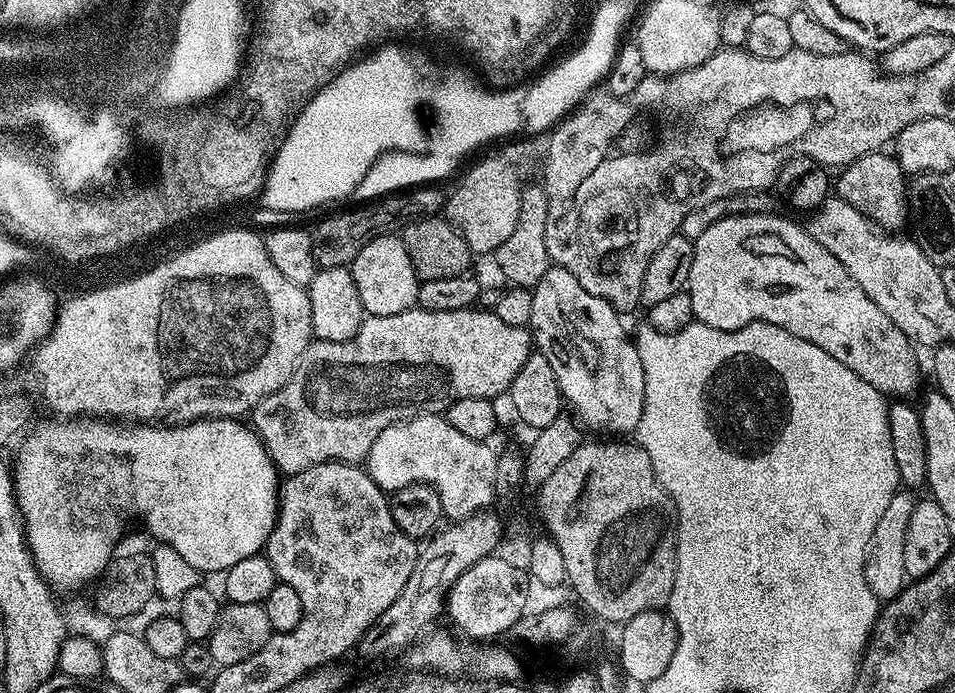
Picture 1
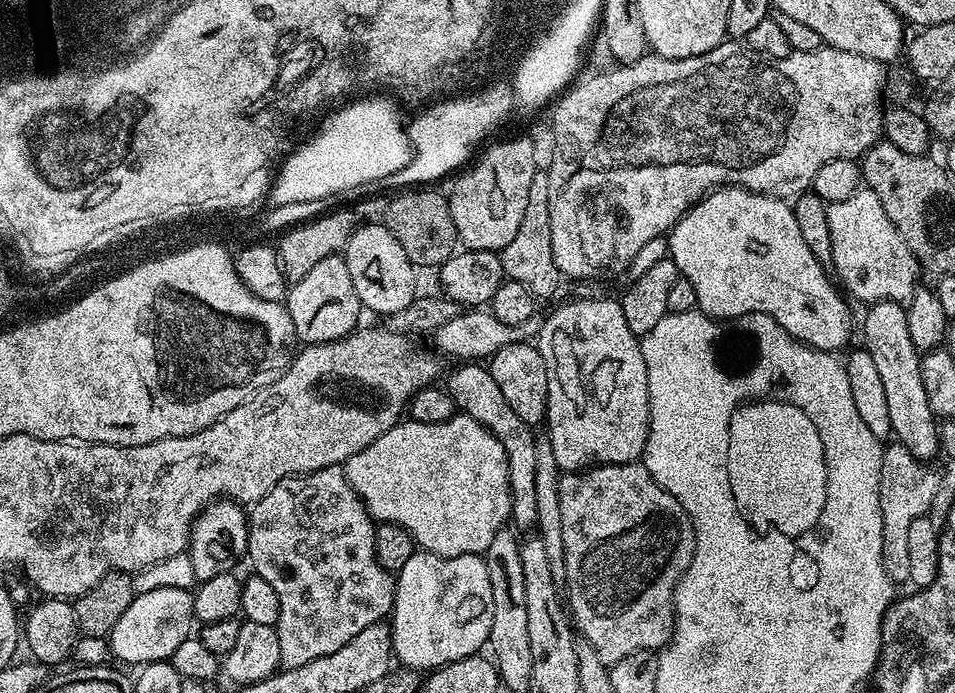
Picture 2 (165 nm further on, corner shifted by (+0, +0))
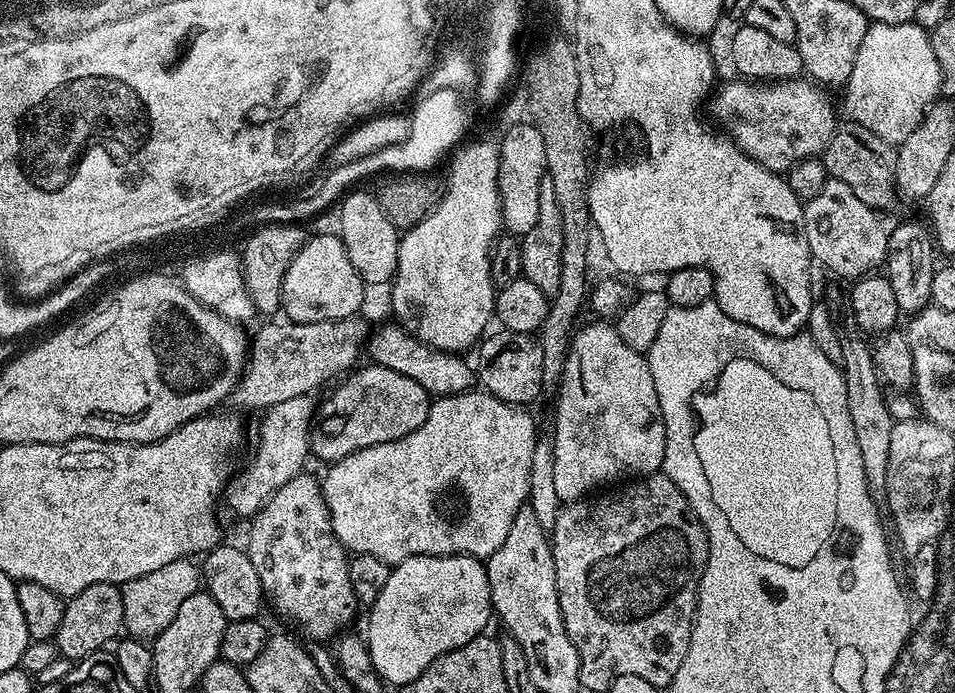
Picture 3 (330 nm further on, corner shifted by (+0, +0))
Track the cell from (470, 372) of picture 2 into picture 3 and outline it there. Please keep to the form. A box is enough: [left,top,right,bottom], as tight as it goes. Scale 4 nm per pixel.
[366,322,478,398]

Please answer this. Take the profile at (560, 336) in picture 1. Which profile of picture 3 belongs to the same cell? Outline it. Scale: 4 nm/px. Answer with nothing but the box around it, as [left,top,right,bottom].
[554,323,666,502]

